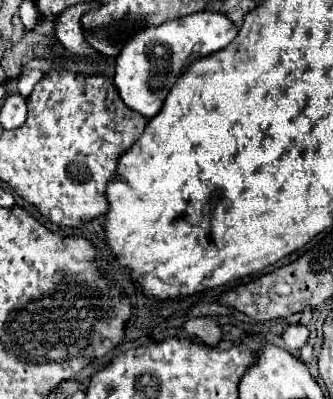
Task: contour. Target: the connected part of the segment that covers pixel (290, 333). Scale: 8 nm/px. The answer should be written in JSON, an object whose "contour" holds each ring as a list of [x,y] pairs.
{"contour":[[[291,323],[285,331],[283,331],[283,341],[287,345],[287,349],[297,355],[299,349],[309,341],[309,329],[303,323]]]}

